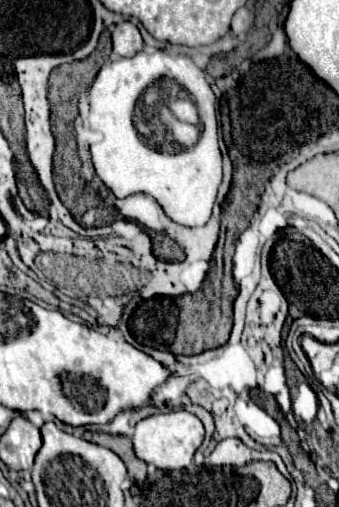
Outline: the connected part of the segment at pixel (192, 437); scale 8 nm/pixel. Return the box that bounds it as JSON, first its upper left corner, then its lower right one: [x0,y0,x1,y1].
[133,410,205,470]

